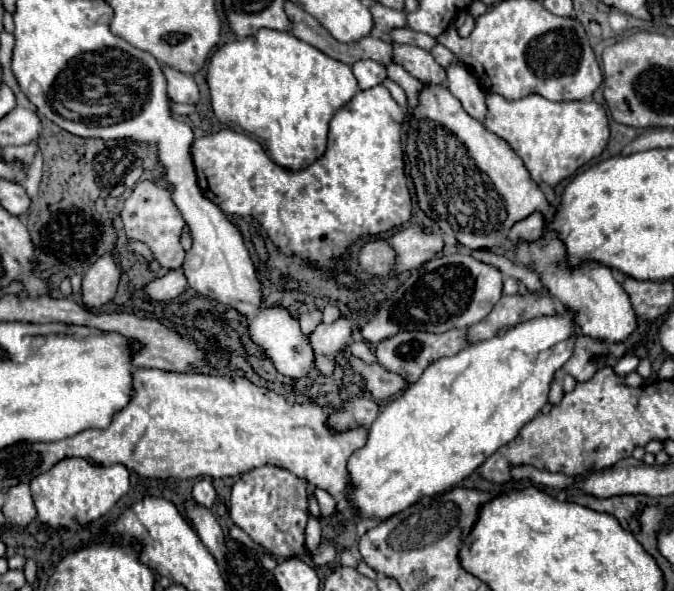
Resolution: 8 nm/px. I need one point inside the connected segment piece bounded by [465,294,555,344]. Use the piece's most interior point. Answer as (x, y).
(510, 310)

